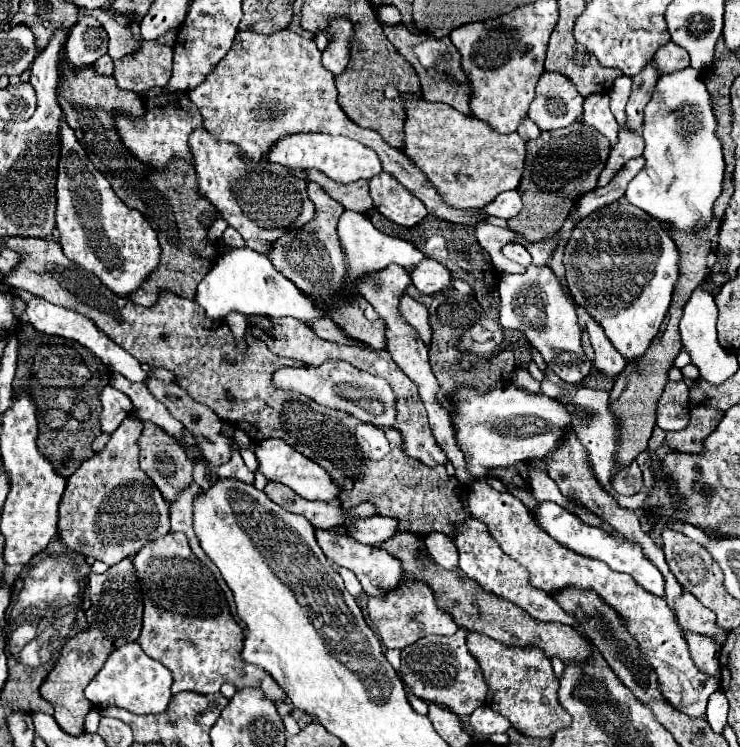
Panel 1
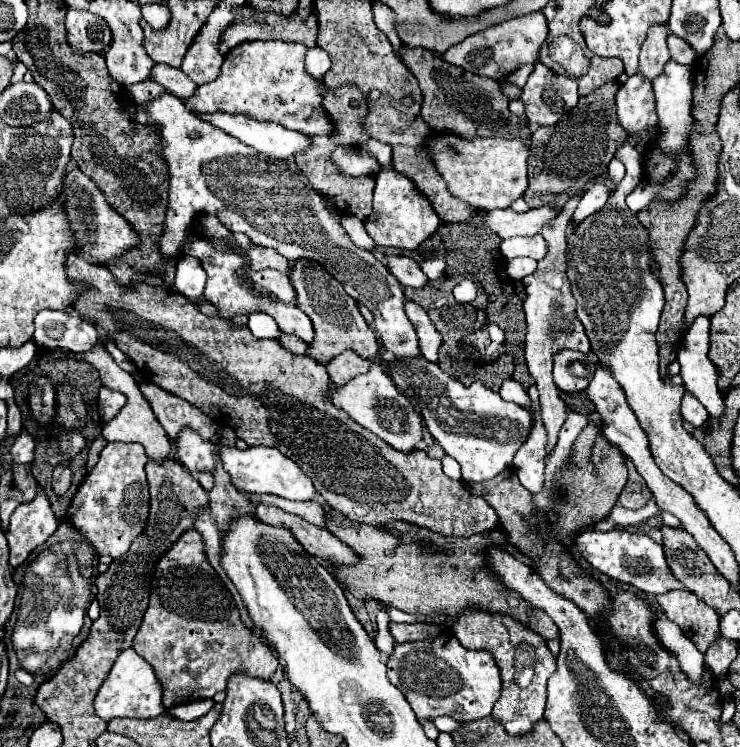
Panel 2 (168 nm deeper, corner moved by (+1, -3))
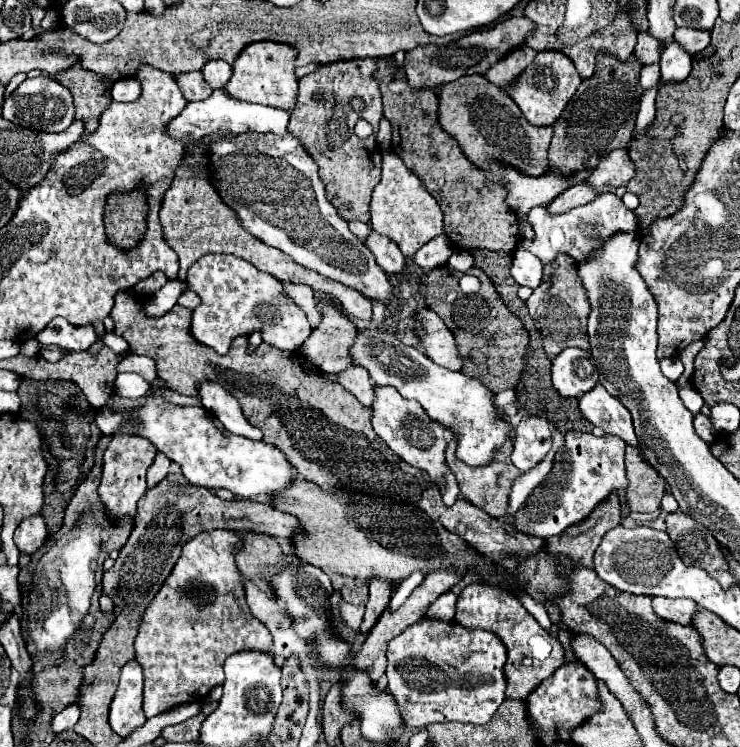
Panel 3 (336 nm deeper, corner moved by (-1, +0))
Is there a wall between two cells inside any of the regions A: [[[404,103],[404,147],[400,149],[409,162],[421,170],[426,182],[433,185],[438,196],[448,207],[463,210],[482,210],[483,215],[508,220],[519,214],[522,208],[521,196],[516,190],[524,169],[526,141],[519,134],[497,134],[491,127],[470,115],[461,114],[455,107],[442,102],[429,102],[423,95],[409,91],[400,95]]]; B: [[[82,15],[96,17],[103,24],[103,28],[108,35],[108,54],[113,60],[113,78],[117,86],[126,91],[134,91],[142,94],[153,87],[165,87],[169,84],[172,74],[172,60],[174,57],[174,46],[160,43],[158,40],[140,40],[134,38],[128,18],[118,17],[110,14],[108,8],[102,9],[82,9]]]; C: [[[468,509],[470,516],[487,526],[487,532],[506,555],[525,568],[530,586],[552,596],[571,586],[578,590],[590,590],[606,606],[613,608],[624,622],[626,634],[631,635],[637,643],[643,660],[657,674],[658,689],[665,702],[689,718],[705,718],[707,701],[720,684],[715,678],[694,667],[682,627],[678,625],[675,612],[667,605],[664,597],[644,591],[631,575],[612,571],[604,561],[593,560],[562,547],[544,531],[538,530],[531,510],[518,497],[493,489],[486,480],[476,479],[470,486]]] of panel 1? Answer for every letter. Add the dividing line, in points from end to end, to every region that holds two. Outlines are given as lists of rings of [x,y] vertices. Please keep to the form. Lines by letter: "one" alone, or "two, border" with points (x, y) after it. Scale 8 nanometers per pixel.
A: two, border (515, 190), (508, 189), (499, 192), (482, 209)
B: two, border (140, 40), (134, 50), (113, 60)
C: one

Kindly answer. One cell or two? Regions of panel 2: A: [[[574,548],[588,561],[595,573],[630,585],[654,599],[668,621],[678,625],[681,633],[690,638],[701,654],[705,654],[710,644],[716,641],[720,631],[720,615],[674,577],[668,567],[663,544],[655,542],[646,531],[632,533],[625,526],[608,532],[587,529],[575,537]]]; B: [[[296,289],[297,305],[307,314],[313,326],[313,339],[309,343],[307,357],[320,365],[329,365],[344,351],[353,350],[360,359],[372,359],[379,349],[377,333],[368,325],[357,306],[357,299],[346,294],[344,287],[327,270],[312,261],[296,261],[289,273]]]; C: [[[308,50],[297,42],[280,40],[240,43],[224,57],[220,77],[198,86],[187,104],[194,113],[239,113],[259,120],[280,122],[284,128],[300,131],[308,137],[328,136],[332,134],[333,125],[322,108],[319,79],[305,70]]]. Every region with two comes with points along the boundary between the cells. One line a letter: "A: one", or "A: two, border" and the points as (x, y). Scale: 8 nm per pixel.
A: two, border (684, 589), (671, 589), (659, 593), (653, 598)
B: one
C: one

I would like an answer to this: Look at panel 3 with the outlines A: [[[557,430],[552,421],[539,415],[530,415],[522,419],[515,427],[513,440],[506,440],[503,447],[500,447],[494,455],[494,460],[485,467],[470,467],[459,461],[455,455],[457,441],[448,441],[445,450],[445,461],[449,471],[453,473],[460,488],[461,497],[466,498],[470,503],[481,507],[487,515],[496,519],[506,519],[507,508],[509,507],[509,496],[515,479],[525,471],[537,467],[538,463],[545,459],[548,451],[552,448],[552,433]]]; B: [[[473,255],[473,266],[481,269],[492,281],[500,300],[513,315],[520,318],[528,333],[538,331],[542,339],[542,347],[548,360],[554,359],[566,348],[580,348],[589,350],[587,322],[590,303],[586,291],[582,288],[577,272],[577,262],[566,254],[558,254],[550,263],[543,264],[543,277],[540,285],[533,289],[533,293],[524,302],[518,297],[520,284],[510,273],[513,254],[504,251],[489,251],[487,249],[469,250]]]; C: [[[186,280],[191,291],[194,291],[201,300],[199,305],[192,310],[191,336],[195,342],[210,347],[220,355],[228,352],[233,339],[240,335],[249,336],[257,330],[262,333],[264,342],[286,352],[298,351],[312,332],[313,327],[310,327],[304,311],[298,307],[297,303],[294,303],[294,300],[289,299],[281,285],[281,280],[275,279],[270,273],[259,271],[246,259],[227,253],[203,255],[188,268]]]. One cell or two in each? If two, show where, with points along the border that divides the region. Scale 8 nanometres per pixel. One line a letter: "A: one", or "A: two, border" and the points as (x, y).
A: two, border (513, 440), (510, 459), (521, 472)
B: two, border (525, 302), (528, 315), (536, 329)
C: one

